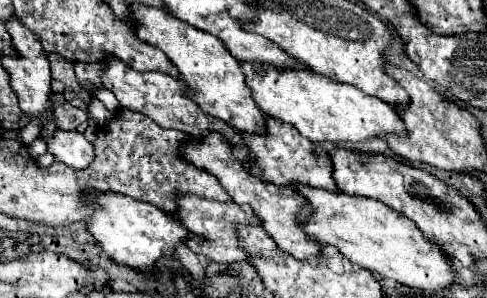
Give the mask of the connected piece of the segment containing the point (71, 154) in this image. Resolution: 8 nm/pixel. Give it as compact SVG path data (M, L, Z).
M59 130L47 140L47 150L55 156L55 160L77 170L85 170L95 158L93 144L87 142L81 132Z

